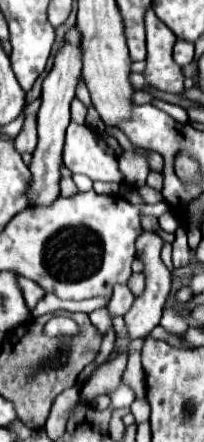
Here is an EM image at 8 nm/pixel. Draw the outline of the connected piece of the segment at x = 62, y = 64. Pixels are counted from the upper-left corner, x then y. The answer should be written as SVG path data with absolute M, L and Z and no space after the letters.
M76 28L68 30L66 46L56 56L52 72L44 78L42 84L42 106L38 110L38 146L32 154L30 172L32 182L28 188L28 206L50 206L60 196L60 168L62 168L62 150L64 150L64 134L70 124L70 102L74 98L76 82L80 78L82 60L80 60L80 32Z

